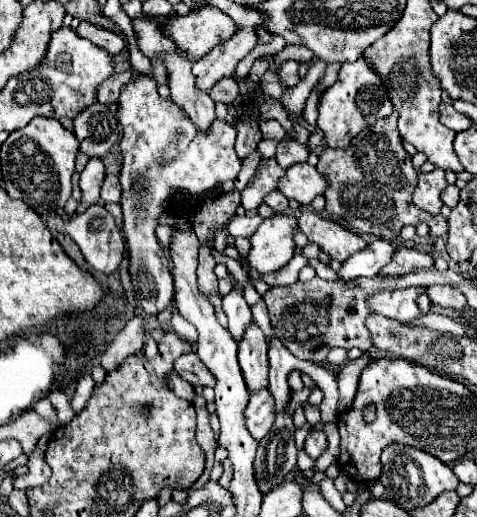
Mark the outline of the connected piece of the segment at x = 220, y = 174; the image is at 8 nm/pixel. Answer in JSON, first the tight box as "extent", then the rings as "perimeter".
{"extent":[118,76,242,314],"perimeter":[[[138,76],[136,80],[128,82],[120,96],[118,96],[118,122],[122,126],[122,140],[120,140],[120,150],[122,150],[122,170],[120,170],[120,184],[122,184],[122,232],[126,238],[128,246],[128,272],[132,278],[136,302],[140,308],[148,314],[158,314],[164,310],[170,300],[174,298],[174,284],[172,284],[172,274],[170,268],[164,262],[164,250],[156,238],[156,228],[158,228],[158,218],[172,208],[168,206],[176,194],[186,194],[190,200],[198,200],[202,194],[212,192],[212,188],[224,184],[226,180],[234,180],[242,168],[242,160],[236,154],[236,126],[216,118],[206,132],[202,132],[190,118],[188,114],[172,102],[172,98],[164,98],[156,90],[156,82],[146,76]]]}

